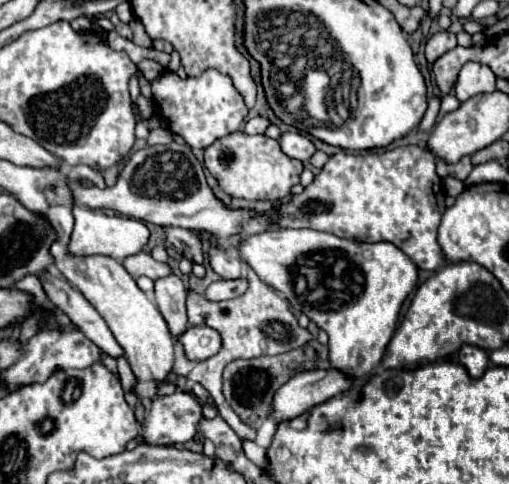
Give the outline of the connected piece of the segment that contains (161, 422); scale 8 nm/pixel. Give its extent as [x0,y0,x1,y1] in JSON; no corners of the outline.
[142,391,202,445]

